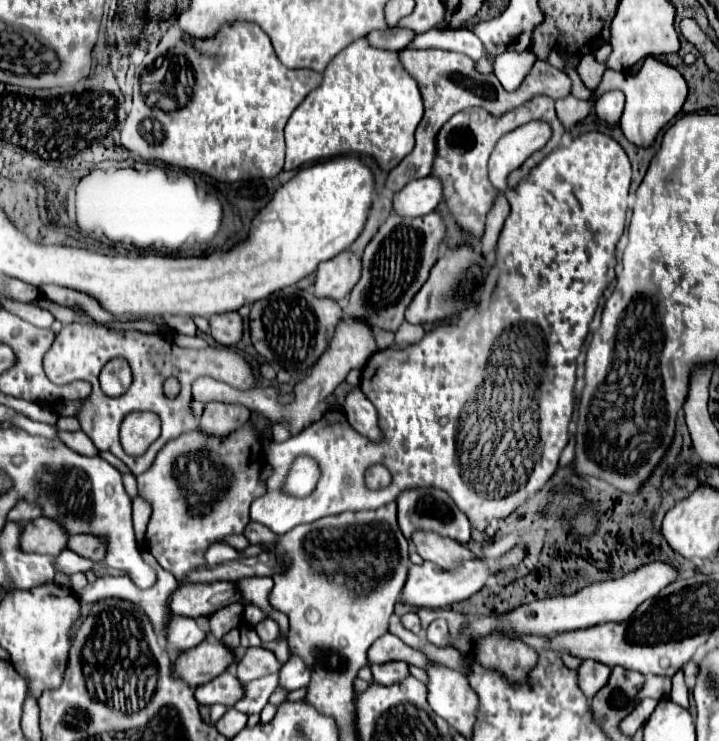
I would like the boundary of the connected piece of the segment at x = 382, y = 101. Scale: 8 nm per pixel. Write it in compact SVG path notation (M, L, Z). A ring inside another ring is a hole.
M360 38L360 40L354 40L350 46L346 46L346 50L342 50L342 54L338 54L330 66L324 70L324 80L322 84L312 90L306 100L296 108L296 112L290 116L288 124L286 124L286 164L284 164L284 170L294 170L294 168L300 168L302 164L308 164L308 162L316 162L316 160L322 160L322 158L332 158L332 156L342 156L342 154L366 154L366 156L372 156L376 158L378 166L384 170L384 172L390 172L392 168L396 168L404 156L408 156L414 148L414 130L418 126L418 122L422 120L422 96L420 96L420 90L418 90L418 84L414 82L414 78L410 78L410 74L406 74L406 70L402 70L402 64L398 62L398 52L388 52L388 50L378 50L374 46L370 46L366 42L366 38Z

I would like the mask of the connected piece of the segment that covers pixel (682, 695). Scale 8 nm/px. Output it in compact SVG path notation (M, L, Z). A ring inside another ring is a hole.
M676 672L672 678L672 692L670 692L670 700L688 708L688 686L684 680L684 672Z

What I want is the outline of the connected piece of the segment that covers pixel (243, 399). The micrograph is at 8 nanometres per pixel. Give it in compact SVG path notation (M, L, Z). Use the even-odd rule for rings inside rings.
M340 320L338 326L336 326L336 330L334 330L334 336L330 340L330 346L318 358L318 362L312 366L312 372L302 382L294 384L296 400L292 404L280 404L278 402L280 386L274 386L274 384L260 386L260 388L248 390L248 392L242 392L242 390L230 388L228 384L222 384L218 380L212 380L212 378L198 378L192 384L192 394L194 394L194 400L200 400L204 404L206 402L226 402L226 404L246 406L250 412L258 412L258 414L266 416L270 422L274 422L274 424L288 426L290 428L290 434L296 436L304 428L308 428L310 424L314 424L314 422L322 418L328 410L326 397L333 393L336 386L346 378L346 374L352 368L364 368L364 364L370 360L370 356L376 350L378 350L378 346L376 346L376 340L374 340L374 334L372 334L370 324L366 324L362 320L352 320L352 322Z

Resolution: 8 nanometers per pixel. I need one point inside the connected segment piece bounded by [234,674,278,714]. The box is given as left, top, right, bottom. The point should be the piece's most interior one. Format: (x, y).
(257, 692)

